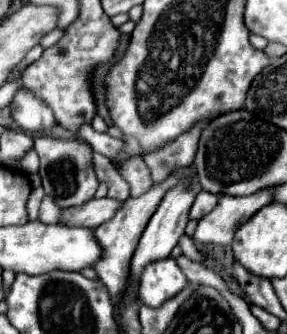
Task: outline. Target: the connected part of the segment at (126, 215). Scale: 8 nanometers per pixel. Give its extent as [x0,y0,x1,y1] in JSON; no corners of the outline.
[94,167,190,303]

